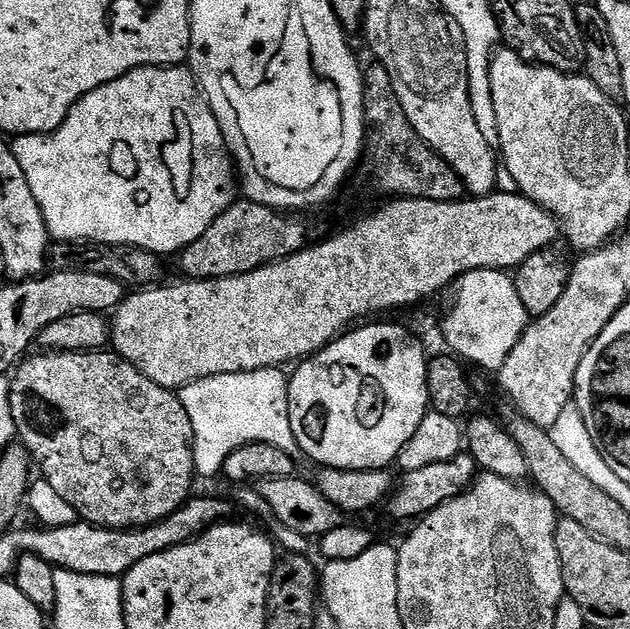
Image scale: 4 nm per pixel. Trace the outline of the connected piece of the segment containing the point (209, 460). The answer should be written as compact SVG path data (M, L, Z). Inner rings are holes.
M263 368L258 372L235 372L222 376L211 376L179 389L178 395L186 414L190 414L192 427L192 453L196 463L196 476L221 475L226 458L247 444L265 444L282 450L287 456L295 457L298 449L294 430L290 426L290 402L288 401L287 375L275 368Z

